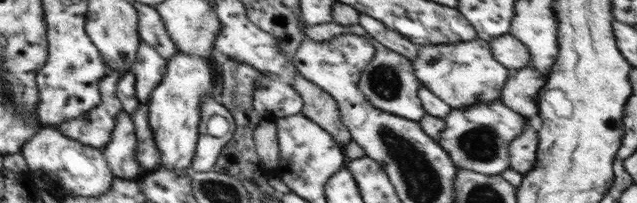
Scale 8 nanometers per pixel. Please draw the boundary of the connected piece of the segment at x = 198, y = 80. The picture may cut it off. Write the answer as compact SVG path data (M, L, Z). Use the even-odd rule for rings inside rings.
M178 51L174 59L168 60L166 75L152 91L148 102L148 122L159 150L159 168L173 170L176 174L191 168L200 136L199 104L204 95L211 93L217 77L218 70L212 69L210 59Z

